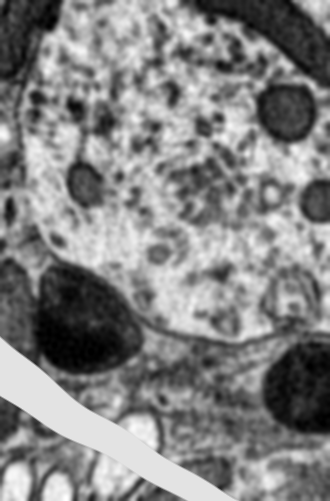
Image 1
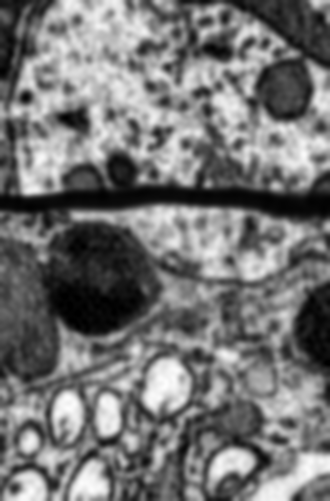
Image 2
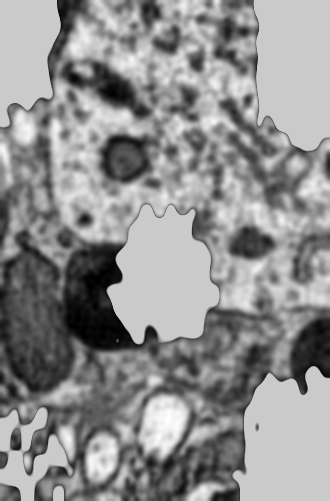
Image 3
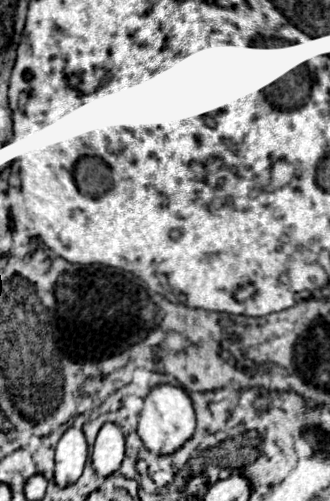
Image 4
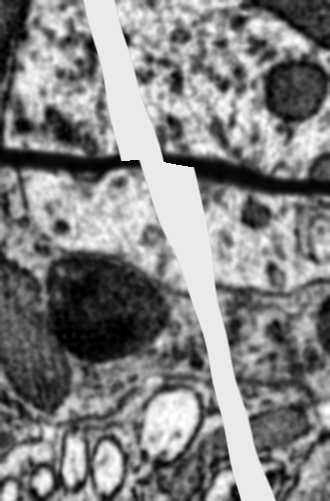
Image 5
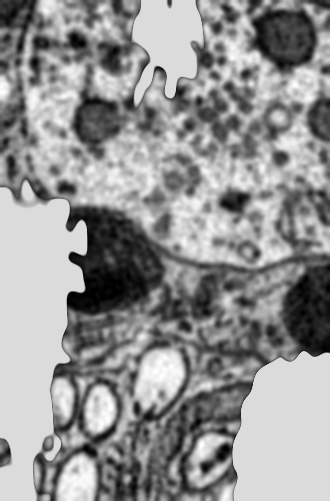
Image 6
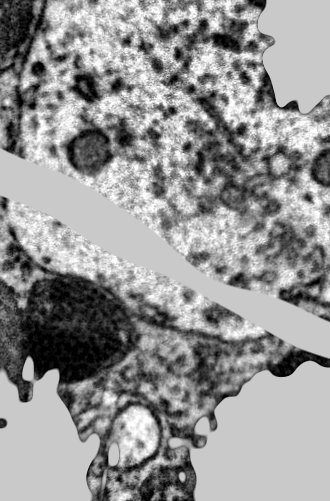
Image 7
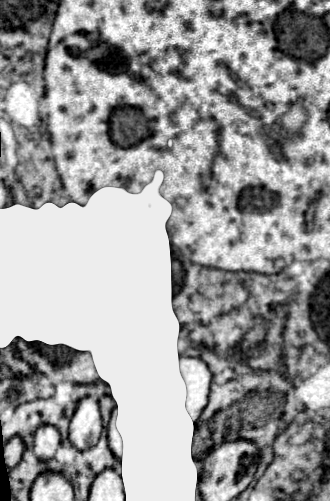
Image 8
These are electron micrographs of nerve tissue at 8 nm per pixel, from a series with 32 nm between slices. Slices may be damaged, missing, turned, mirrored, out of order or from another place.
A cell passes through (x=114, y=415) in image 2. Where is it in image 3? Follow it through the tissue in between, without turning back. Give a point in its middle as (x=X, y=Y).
(x=102, y=458)

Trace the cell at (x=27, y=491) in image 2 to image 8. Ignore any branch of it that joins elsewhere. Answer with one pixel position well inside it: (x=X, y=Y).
(x=52, y=496)

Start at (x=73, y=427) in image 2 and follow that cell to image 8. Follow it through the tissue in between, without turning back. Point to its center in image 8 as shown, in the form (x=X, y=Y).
(x=85, y=430)

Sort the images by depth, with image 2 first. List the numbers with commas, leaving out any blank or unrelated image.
2, 7, 4, 1, 6, 5, 3, 8

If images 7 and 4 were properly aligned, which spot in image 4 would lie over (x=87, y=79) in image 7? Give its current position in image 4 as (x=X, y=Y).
(x=75, y=78)

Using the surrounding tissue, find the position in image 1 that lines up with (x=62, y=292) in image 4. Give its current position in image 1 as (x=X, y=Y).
(x=49, y=288)

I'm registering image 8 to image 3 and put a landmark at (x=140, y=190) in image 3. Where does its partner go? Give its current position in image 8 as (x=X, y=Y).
(x=144, y=156)

